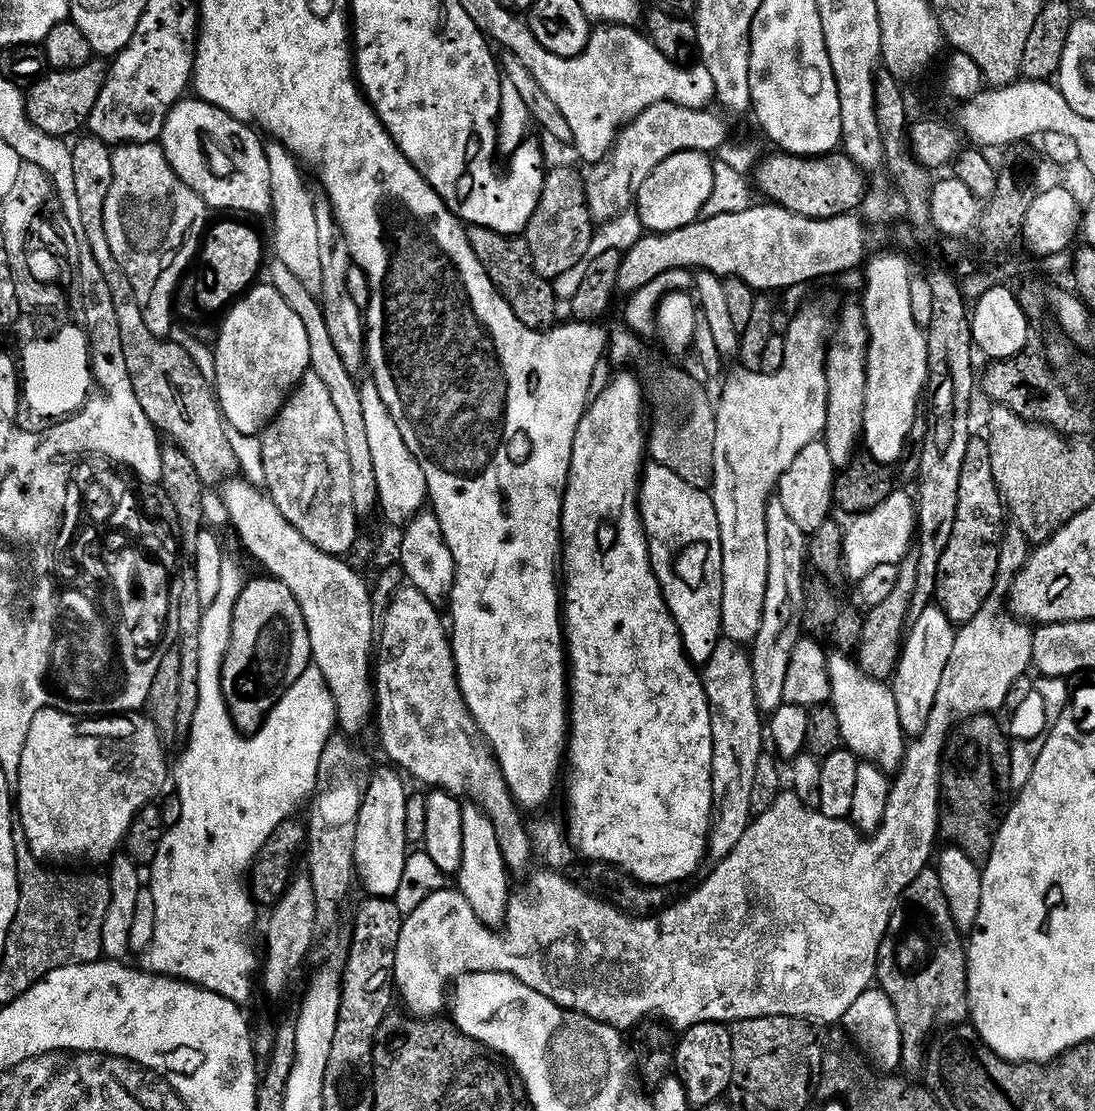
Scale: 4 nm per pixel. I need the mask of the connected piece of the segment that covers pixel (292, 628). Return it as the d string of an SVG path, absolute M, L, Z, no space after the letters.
M249 579L245 583L242 594L234 606L234 626L228 657L222 661L221 668L224 669L218 672L224 691L224 701L228 703L228 713L232 715L236 729L245 734L255 733L264 725L269 712L300 681L304 671L313 663L310 634L306 626L306 618L302 614L302 606L281 580L263 579Z

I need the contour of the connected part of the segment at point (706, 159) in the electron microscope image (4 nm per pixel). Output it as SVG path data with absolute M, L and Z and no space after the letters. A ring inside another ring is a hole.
M679 152L659 164L638 185L634 208L649 233L682 230L705 215L715 188L715 163L707 152Z

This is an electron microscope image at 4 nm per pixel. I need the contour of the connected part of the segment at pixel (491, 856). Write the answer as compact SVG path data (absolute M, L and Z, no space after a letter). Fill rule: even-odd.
M475 802L464 804L461 815L461 866L458 873L458 891L470 902L474 914L488 928L499 929L508 918L508 902L514 895L514 889L508 885L510 869L502 858L502 846L498 842L498 834L494 822L489 818L484 809Z

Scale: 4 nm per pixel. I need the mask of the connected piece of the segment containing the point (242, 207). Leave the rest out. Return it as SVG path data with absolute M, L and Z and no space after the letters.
M185 98L172 109L168 121L164 124L162 147L174 174L178 174L178 178L186 182L190 190L197 192L206 201L209 209L229 208L232 212L249 212L252 216L264 216L272 212L272 191L266 144L259 138L261 139L249 125L234 119L221 108L215 108L213 104L199 98Z

